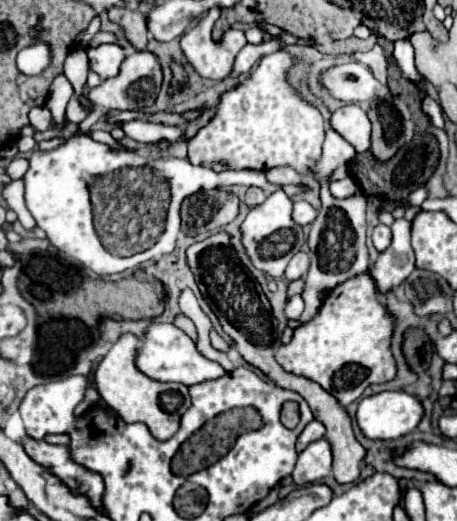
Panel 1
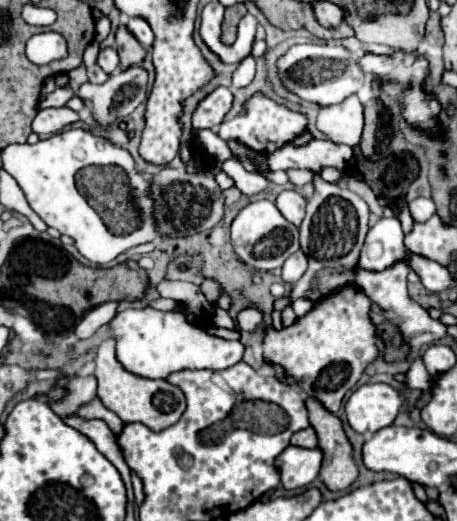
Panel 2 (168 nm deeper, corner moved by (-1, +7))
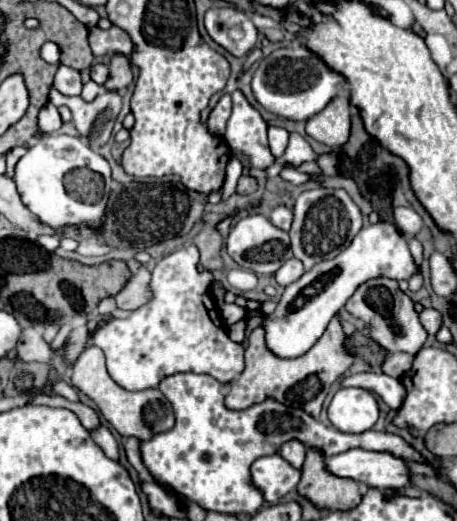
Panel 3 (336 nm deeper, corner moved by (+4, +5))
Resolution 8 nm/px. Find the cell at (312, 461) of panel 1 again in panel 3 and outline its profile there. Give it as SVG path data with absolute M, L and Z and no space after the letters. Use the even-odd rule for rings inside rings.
M275 453L255 461L255 465L251 465L251 475L255 487L263 491L265 501L277 503L283 495L297 487L301 479L301 469L295 469L289 461Z

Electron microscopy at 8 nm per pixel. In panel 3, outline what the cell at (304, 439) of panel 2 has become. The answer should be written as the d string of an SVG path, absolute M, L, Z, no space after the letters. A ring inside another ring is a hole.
M291 439L291 441L283 443L283 447L281 447L279 455L281 455L283 459L287 459L291 465L301 467L301 465L303 465L303 461L305 461L305 451L307 451L307 449L305 449L305 445L303 445L301 441Z

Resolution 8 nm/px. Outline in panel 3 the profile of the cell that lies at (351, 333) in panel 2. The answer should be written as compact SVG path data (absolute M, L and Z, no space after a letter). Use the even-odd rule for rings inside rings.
M335 315L327 325L325 333L317 339L317 343L301 357L283 359L277 357L265 341L265 327L255 327L247 337L245 349L245 369L239 379L235 379L225 397L225 405L229 409L247 409L267 397L275 397L277 401L285 403L287 407L299 407L311 413L315 419L321 413L321 405L331 391L331 385L343 377L343 373L355 363L355 355L347 349L347 335L341 327L341 317Z

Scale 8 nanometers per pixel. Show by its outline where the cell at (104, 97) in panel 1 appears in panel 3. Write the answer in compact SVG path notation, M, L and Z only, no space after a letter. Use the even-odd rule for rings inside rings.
M55 88L49 92L48 102L60 107L67 105L73 113L73 123L81 137L99 141L105 145L111 137L115 117L121 111L123 99L117 91L103 91L93 101L85 101L83 97L63 97Z

